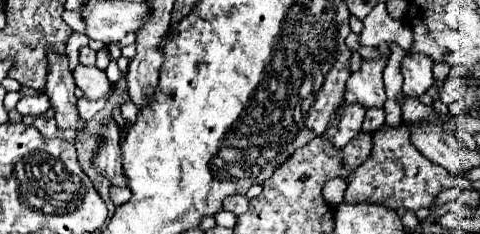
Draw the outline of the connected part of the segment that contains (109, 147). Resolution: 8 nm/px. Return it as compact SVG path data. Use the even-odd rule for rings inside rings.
M109 121L107 129L105 129L105 139L101 145L101 151L93 157L95 167L109 177L109 181L113 185L119 187L127 187L127 177L123 173L123 165L121 165L121 145L119 145L119 127L115 121Z

